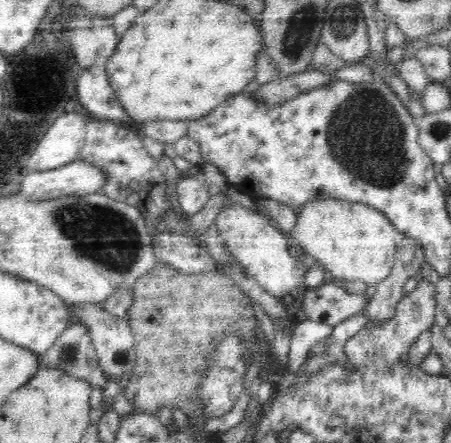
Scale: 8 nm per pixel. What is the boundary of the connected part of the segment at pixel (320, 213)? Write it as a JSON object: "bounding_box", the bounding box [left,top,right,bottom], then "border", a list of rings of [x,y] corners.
{"bounding_box":[291,198,400,286],"border":[[[325,198],[308,201],[297,209],[297,223],[291,237],[300,246],[300,252],[312,256],[330,279],[360,280],[367,286],[376,286],[390,276],[397,259],[394,238],[400,234],[390,219],[368,204]]]}

